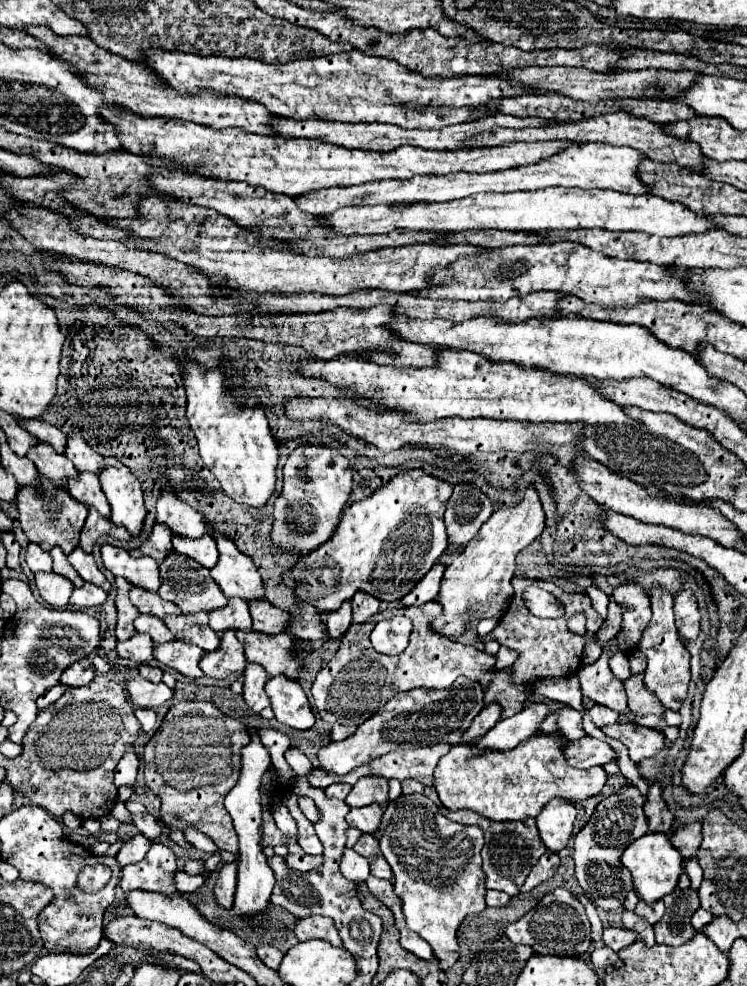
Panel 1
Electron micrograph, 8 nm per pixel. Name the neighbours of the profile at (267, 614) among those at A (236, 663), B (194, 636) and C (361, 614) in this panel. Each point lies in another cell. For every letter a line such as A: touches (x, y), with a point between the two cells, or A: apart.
A: apart
B: apart
C: apart

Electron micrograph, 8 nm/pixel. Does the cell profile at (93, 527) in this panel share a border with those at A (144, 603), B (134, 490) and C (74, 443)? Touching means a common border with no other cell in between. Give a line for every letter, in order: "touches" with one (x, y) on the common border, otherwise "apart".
A: apart
B: touches (121, 525)
C: apart

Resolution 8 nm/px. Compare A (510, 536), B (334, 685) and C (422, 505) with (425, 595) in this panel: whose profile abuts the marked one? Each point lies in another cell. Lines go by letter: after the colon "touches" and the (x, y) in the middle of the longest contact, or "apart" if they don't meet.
A: touches (441, 582)
B: touches (421, 604)
C: touches (419, 581)

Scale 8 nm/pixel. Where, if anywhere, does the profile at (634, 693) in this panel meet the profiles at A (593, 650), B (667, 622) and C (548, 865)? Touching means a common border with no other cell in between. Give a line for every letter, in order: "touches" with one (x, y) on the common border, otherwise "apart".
A: apart
B: touches (652, 691)
C: apart

